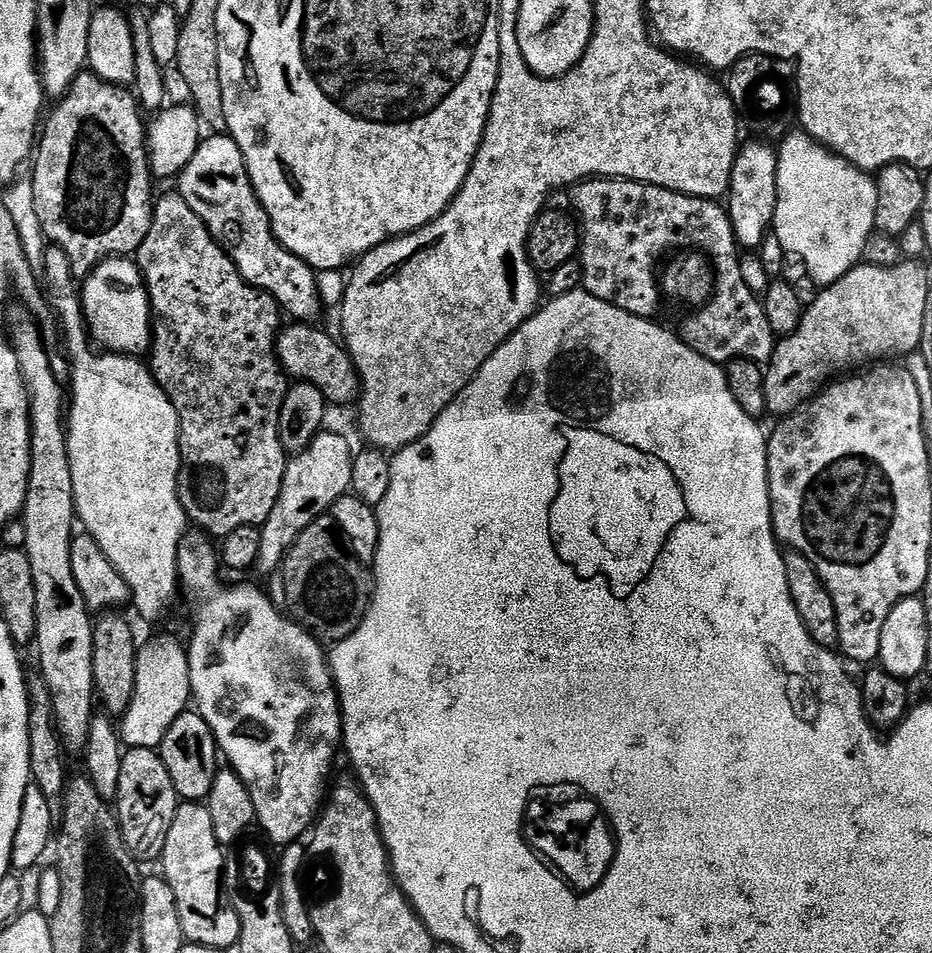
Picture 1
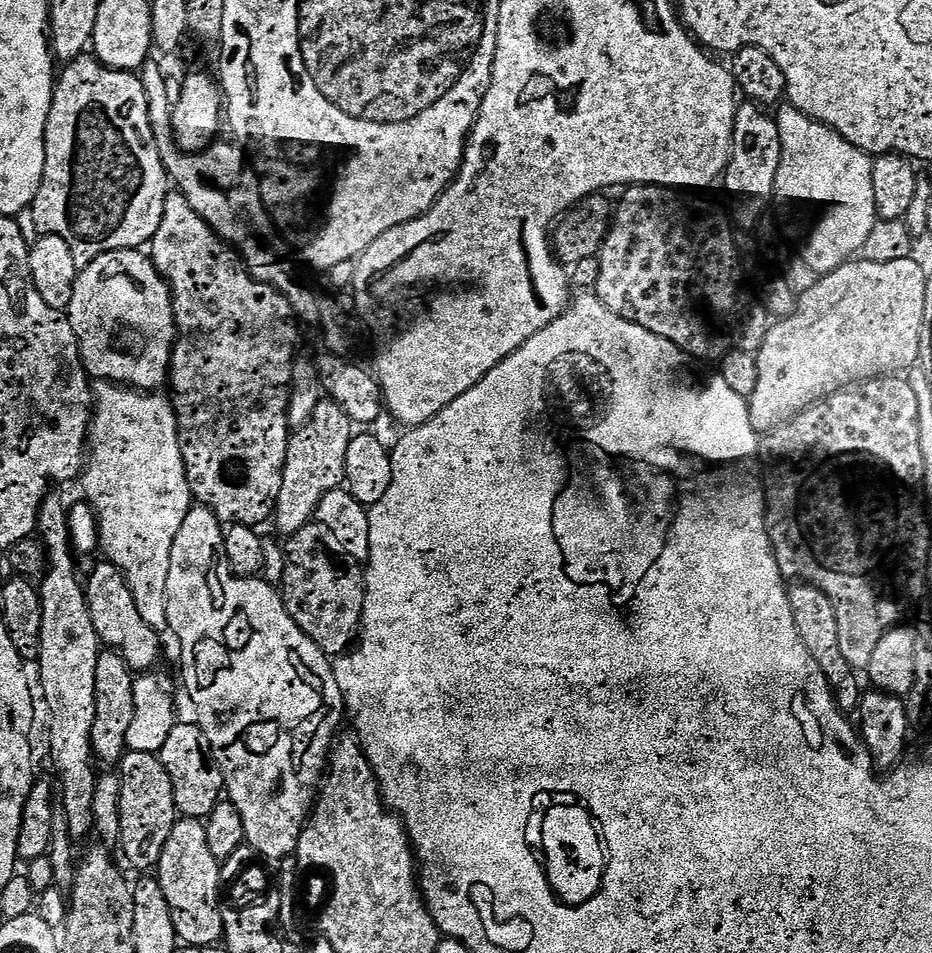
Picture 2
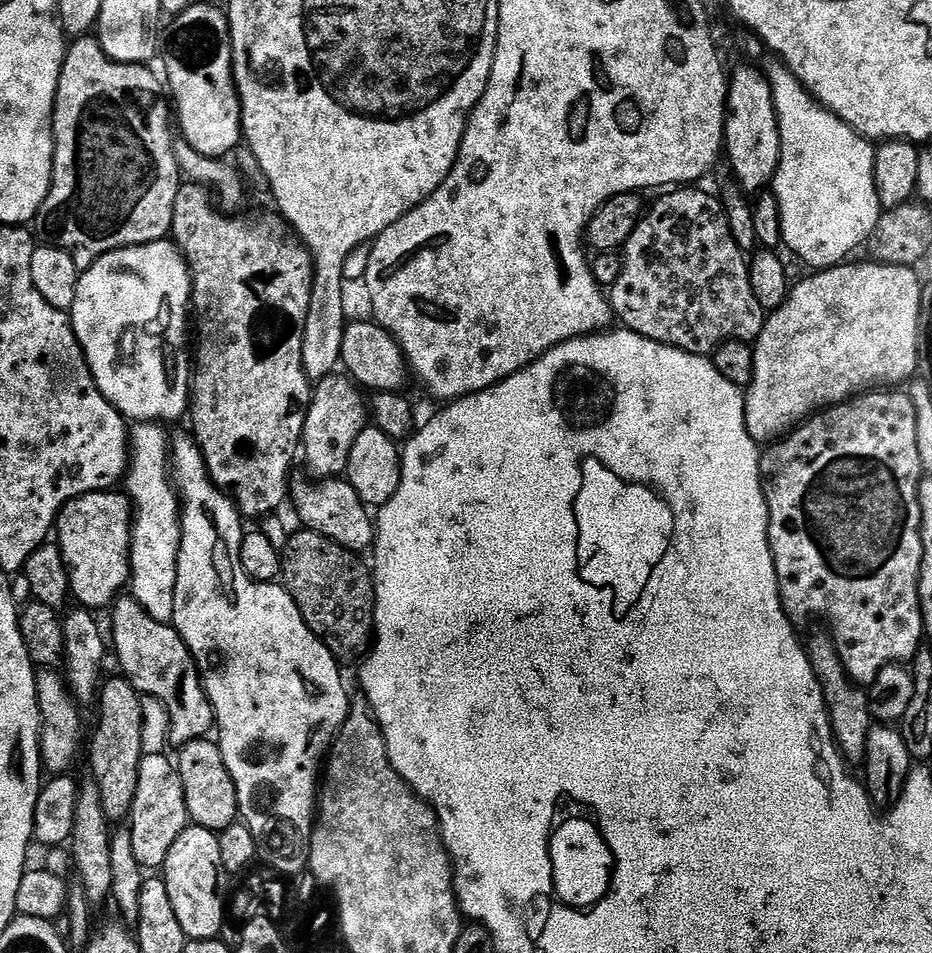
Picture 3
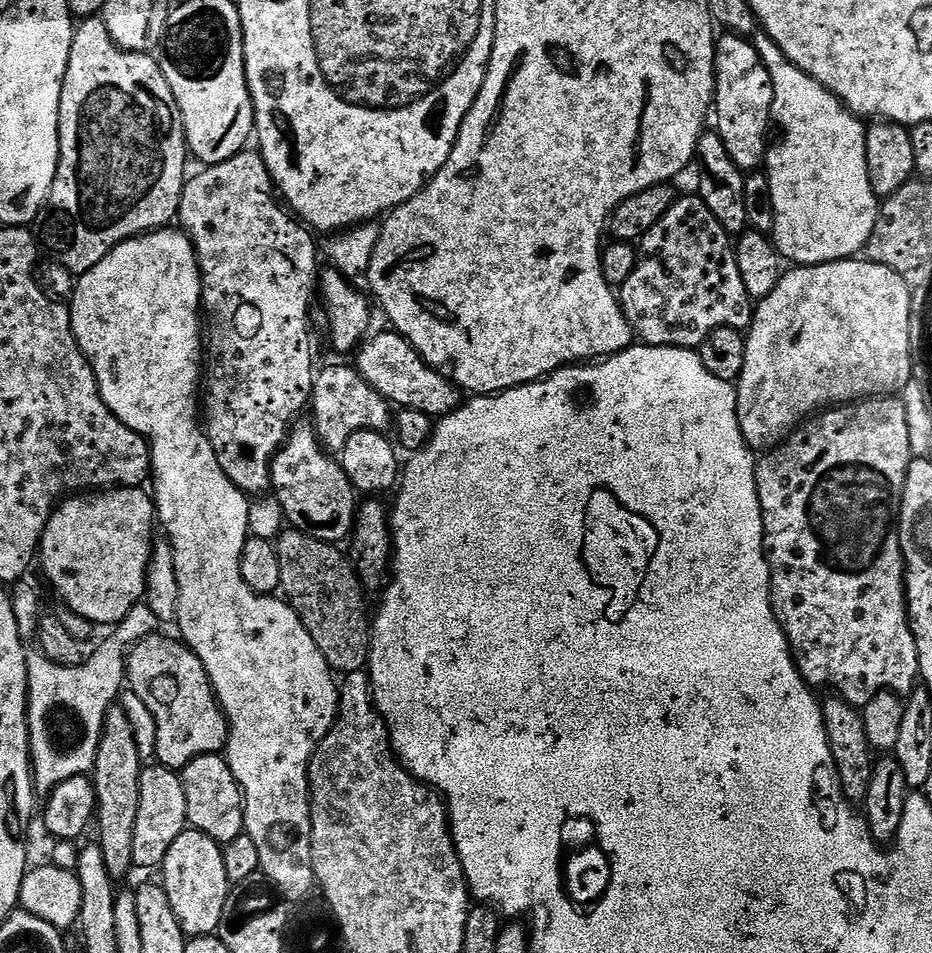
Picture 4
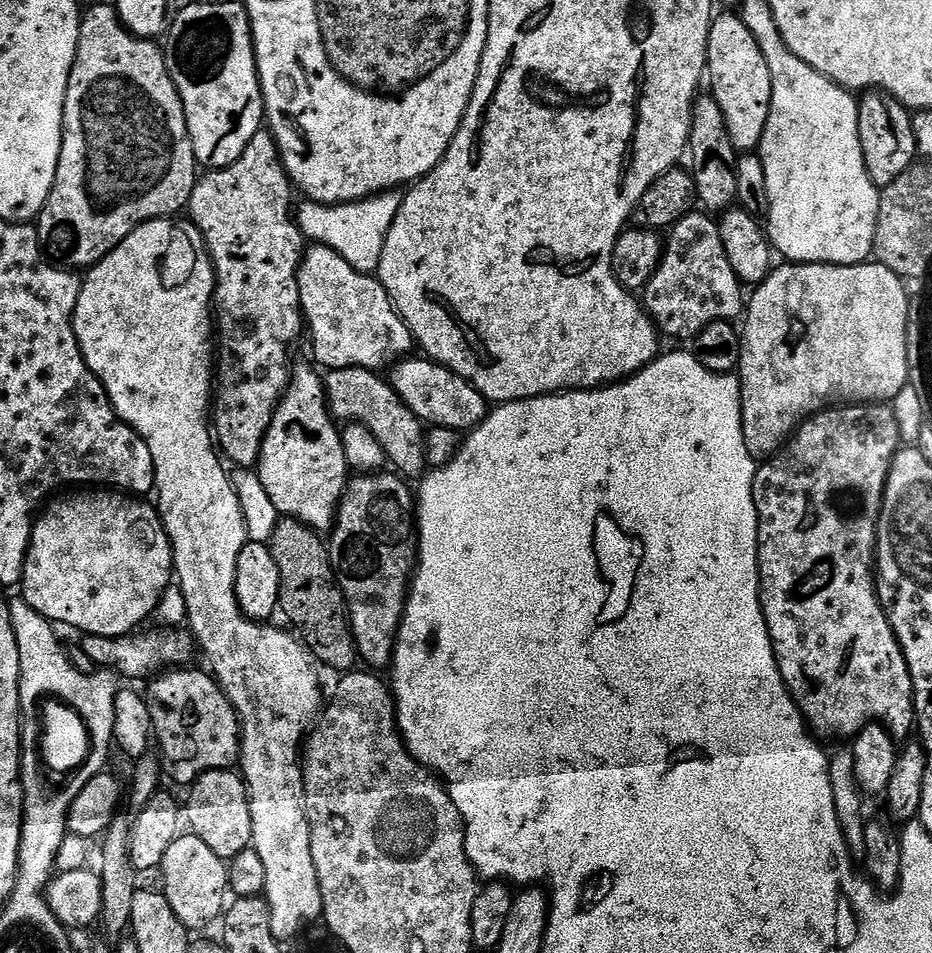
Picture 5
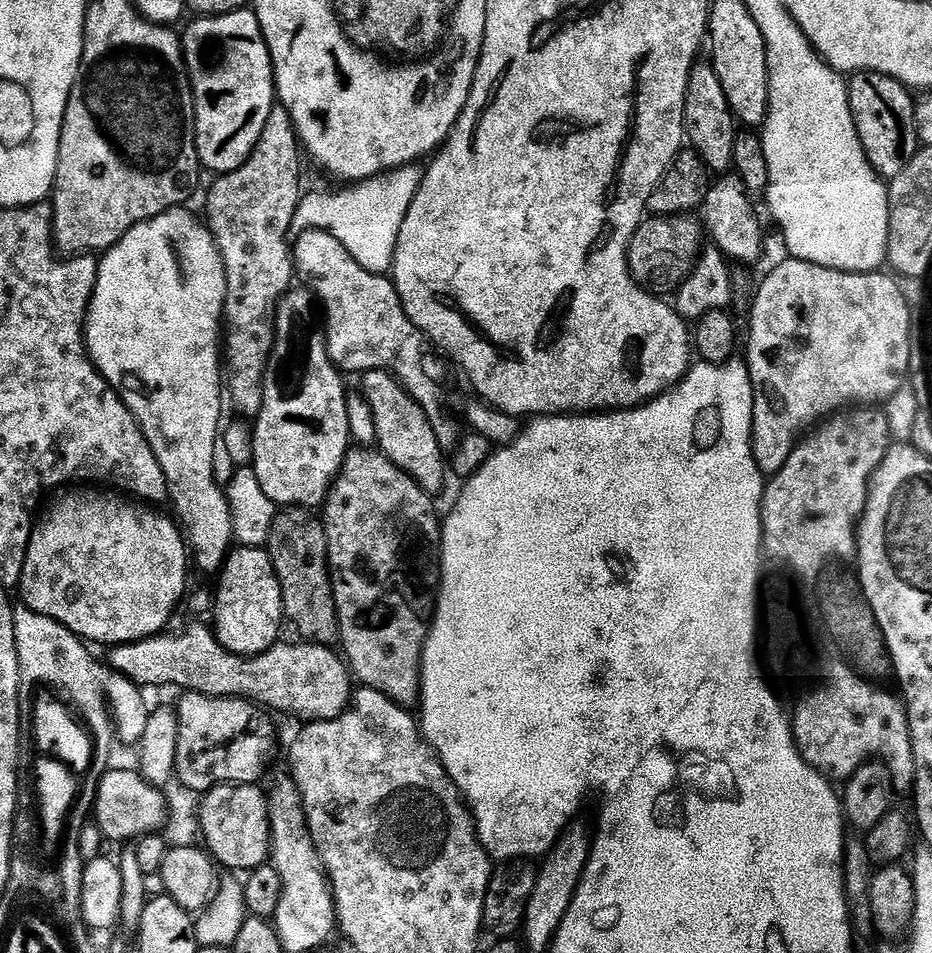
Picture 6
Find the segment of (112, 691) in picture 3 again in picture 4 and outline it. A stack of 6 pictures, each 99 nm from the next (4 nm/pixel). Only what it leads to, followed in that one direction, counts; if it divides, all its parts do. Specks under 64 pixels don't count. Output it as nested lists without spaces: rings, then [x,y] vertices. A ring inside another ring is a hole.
[[[120,705],[109,708],[104,719],[103,734],[100,736],[98,754],[92,781],[95,786],[98,826],[98,843],[106,861],[107,870],[114,876],[133,869],[134,824],[137,821],[138,798],[140,797],[140,774],[143,761],[138,754],[130,720]]]

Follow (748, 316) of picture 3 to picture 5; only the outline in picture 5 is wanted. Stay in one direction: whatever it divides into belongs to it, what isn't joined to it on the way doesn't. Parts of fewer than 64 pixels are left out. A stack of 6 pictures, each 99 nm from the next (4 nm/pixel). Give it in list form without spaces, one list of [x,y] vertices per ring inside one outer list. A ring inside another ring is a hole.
[[[693,210],[673,224],[667,235],[656,273],[642,289],[644,311],[661,333],[691,341],[710,322],[739,321],[746,312],[746,292],[726,258],[719,223],[707,211]]]

